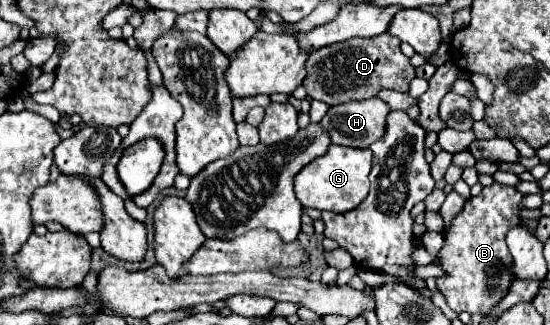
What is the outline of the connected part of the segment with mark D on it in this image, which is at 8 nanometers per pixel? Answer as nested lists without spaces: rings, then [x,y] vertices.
[[[379,34],[369,40],[349,40],[333,46],[319,48],[307,58],[307,76],[303,88],[313,100],[321,100],[329,106],[373,98],[379,90],[389,88],[395,92],[407,92],[409,82],[415,78],[415,68],[409,58],[399,50],[399,40],[389,34]]]

